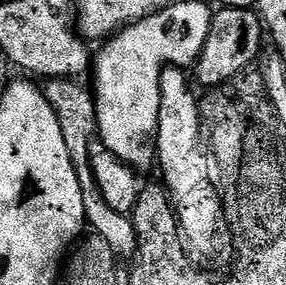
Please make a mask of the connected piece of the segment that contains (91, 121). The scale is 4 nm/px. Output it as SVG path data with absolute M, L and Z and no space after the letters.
M51 78L44 83L45 98L51 104L55 116L59 120L59 128L63 128L63 144L67 144L67 152L73 161L73 167L79 180L79 188L83 192L83 208L90 227L97 229L97 234L121 258L132 259L137 252L137 233L133 227L133 219L128 214L115 212L111 204L103 198L103 192L97 187L91 155L95 150L97 133L97 104L92 93L89 94L80 86L80 81L68 78Z

